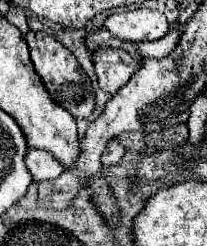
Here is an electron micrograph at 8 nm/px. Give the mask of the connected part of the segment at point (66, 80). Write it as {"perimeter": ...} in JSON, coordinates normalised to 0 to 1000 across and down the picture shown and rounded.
{"perimeter":[[[130,130],[111,154],[130,163],[169,293],[198,309],[237,390],[285,431],[333,447],[353,463],[353,480],[420,480],[459,431],[459,374],[440,358],[430,309],[391,285],[372,236],[295,171],[275,171],[256,146],[237,146],[227,130]]]}

